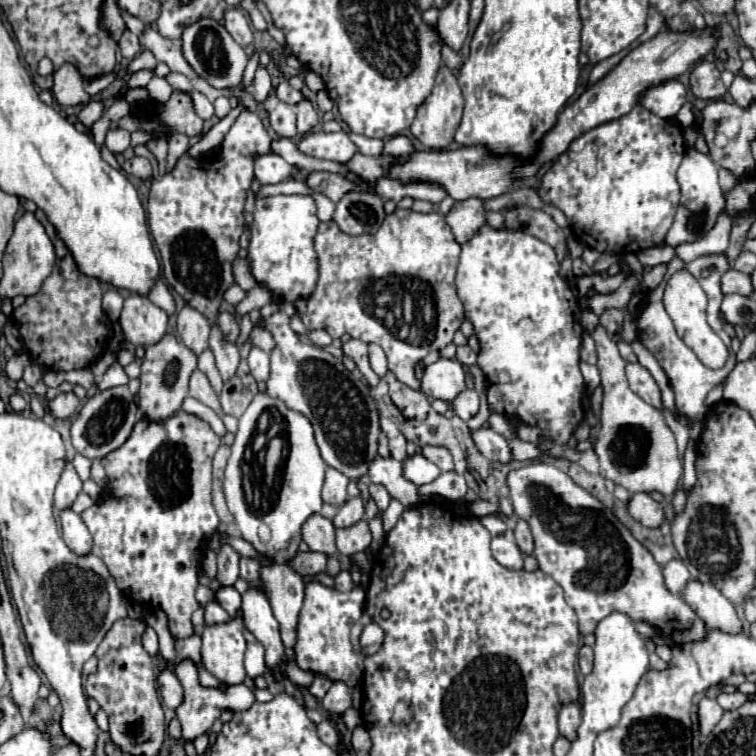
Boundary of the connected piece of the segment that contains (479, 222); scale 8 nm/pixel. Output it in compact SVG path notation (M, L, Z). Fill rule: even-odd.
M469 197L469 199L463 199L463 201L455 201L455 205L451 207L451 211L445 215L445 223L451 227L451 233L455 237L455 241L459 245L467 243L487 221L485 221L485 201L479 199L479 197Z

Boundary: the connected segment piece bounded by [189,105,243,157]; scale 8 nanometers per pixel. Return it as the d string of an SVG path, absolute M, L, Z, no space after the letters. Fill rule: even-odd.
M237 105L237 109L233 109L225 119L221 119L219 123L215 123L191 149L189 149L189 155L191 157L199 157L211 149L217 149L225 137L225 133L229 131L229 127L233 125L233 121L237 119L237 115L243 111L243 105Z

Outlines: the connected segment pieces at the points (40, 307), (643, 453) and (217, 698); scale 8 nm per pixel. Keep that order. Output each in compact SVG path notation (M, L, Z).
M41 209L35 211L35 217L45 227L45 233L51 237L55 247L55 267L53 273L45 279L41 291L13 311L15 323L19 323L19 335L23 339L23 349L29 353L31 363L41 369L53 371L73 371L85 369L97 355L105 351L109 341L109 321L101 307L101 287L95 277L83 275L63 241L57 237L53 225L47 221Z
M597 325L591 333L597 349L597 367L601 373L603 385L603 409L601 425L597 431L595 453L599 457L599 473L613 481L615 485L625 487L629 493L651 493L659 491L665 497L675 495L679 489L679 479L683 475L683 463L677 453L677 443L673 431L667 427L661 411L637 397L625 377L625 361L619 355L617 341L605 331L603 325Z
M183 659L177 663L175 667L175 675L177 679L181 681L183 685L183 703L175 709L177 713L177 719L183 727L183 739L187 741L193 741L195 737L203 735L205 731L209 731L209 727L213 725L215 719L219 719L219 715L223 711L245 711L249 709L253 703L255 703L255 695L249 687L245 687L243 683L241 685L227 685L225 689L217 689L217 687L203 687L199 683L199 673L197 673L197 665L191 661L191 659Z

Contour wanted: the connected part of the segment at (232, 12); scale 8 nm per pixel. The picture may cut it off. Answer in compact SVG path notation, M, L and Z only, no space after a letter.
M231 7L225 11L225 29L241 47L247 47L253 43L253 31L251 31L249 21L241 9Z

